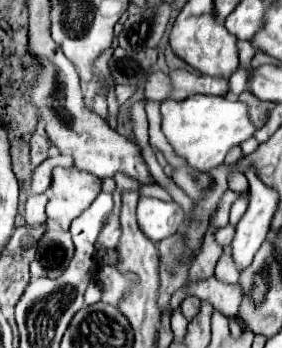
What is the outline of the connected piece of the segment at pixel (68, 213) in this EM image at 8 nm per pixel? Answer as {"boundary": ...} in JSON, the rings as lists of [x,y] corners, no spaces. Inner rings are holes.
{"boundary":[[[57,168],[53,172],[53,184],[47,192],[47,216],[55,220],[63,230],[83,212],[101,192],[101,180],[87,172],[67,172]]]}

